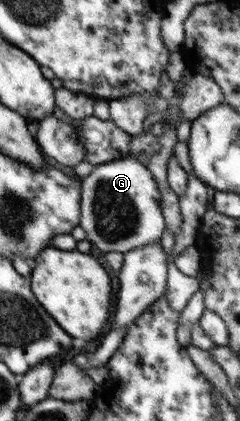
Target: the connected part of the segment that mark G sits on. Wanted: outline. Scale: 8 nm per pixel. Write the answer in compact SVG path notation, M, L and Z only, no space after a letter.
M131 156L94 165L93 170L82 177L80 226L86 233L90 244L104 253L123 254L149 244L160 242L166 230L165 218L161 209L161 196L151 171Z

